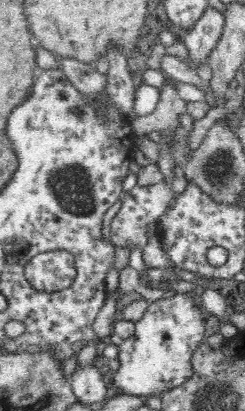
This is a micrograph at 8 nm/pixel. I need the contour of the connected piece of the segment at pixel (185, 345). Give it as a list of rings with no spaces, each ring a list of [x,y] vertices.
[[[174,295],[170,299],[160,299],[152,303],[144,317],[136,321],[134,337],[118,343],[120,347],[120,369],[114,373],[112,391],[128,395],[150,395],[152,391],[170,391],[172,387],[184,383],[192,369],[192,353],[204,343],[206,319],[202,311],[194,305],[194,295]]]

